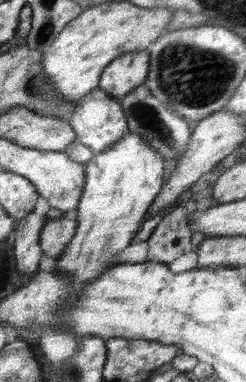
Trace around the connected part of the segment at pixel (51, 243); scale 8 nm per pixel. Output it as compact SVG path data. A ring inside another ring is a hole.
M76 215L48 221L41 235L41 244L46 255L60 259L78 230L79 220Z

